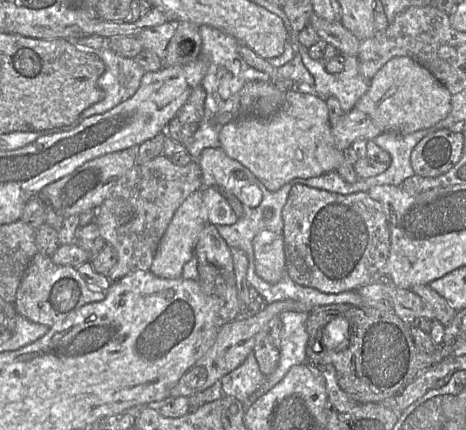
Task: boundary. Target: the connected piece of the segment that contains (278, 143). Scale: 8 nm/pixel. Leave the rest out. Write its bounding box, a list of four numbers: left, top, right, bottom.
[219,91,344,192]

